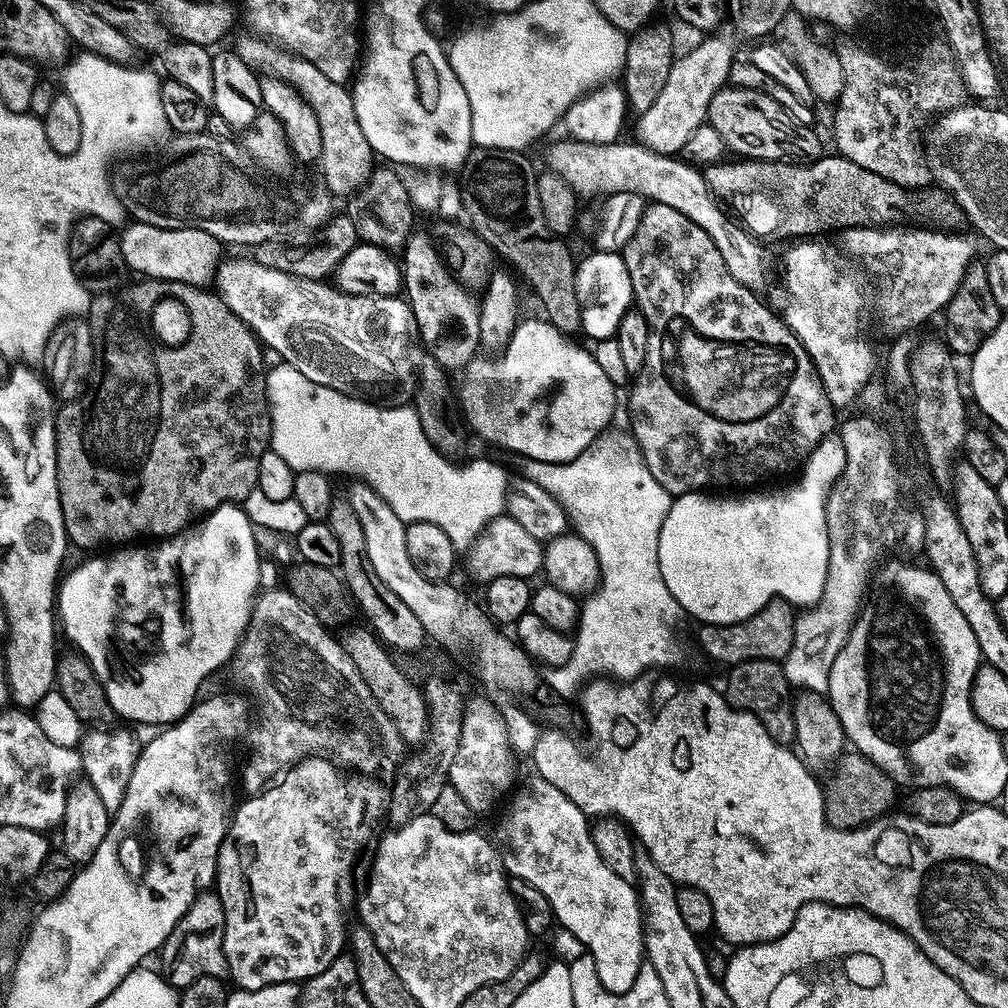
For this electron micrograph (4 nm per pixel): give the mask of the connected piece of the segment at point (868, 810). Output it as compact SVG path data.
M845 750L831 761L832 773L823 777L824 817L835 828L862 828L879 820L889 811L888 807L896 800L898 785L891 776L887 776L873 760L867 760L862 753Z

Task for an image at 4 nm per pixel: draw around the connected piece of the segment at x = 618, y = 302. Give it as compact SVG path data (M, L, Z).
M589 251L590 254L576 266L576 293L580 303L580 327L592 342L617 335L623 316L633 307L634 297L630 270L619 252Z

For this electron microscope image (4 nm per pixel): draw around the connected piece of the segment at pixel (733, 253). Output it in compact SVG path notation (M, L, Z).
M571 138L563 139L556 140L549 146L546 168L570 185L577 197L607 198L614 194L638 194L645 202L670 206L670 210L686 214L690 222L702 226L702 230L706 230L706 234L714 238L714 246L718 246L718 250L723 252L730 274L734 274L734 278L738 278L738 282L742 282L747 288L759 289L759 284L768 272L764 265L764 248L760 245L763 243L745 231L739 223L736 225L720 209L721 201L708 187L703 171L695 163L676 156L663 156L639 142L595 144Z

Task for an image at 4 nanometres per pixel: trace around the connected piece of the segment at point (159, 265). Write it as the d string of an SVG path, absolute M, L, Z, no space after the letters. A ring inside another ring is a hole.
M132 222L123 231L119 233L122 258L131 271L133 268L137 272L137 277L147 277L149 280L177 280L183 284L192 284L196 288L204 288L211 285L208 284L211 280L213 283L217 279L222 263L222 244L205 230L159 229L158 226Z

